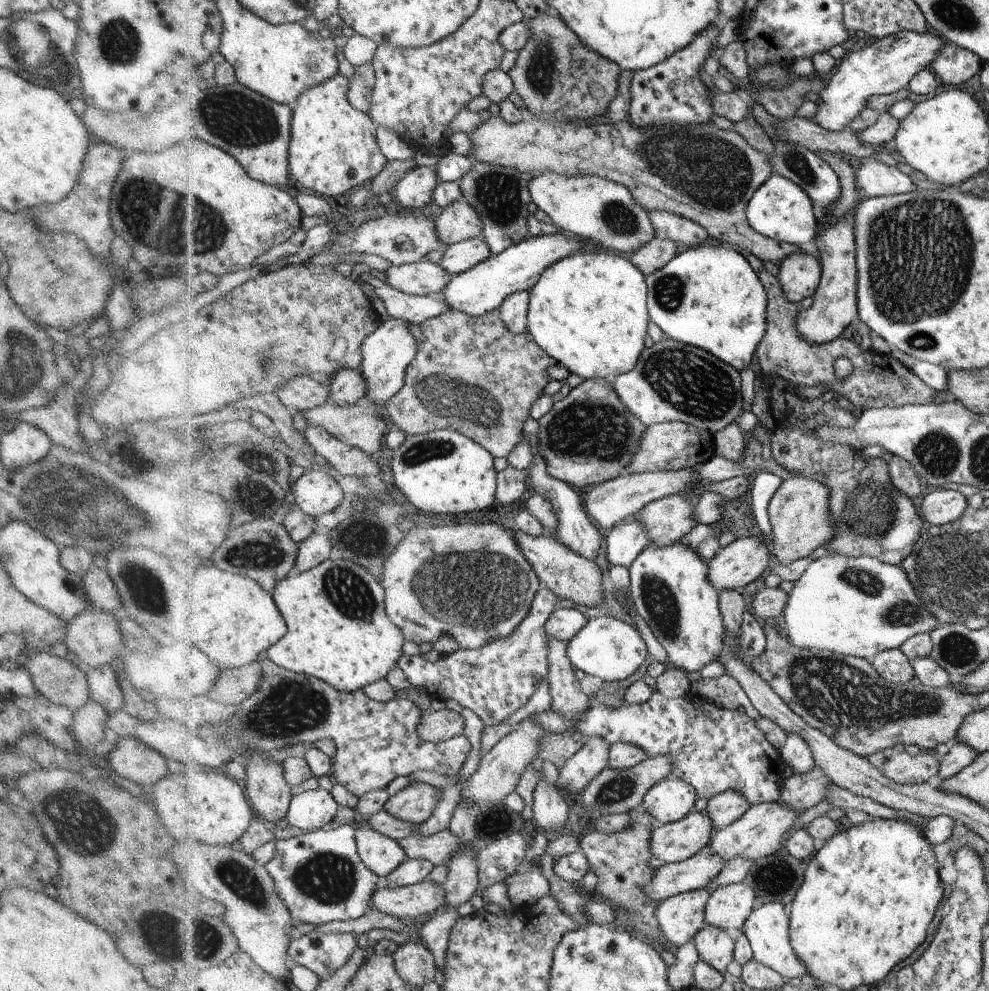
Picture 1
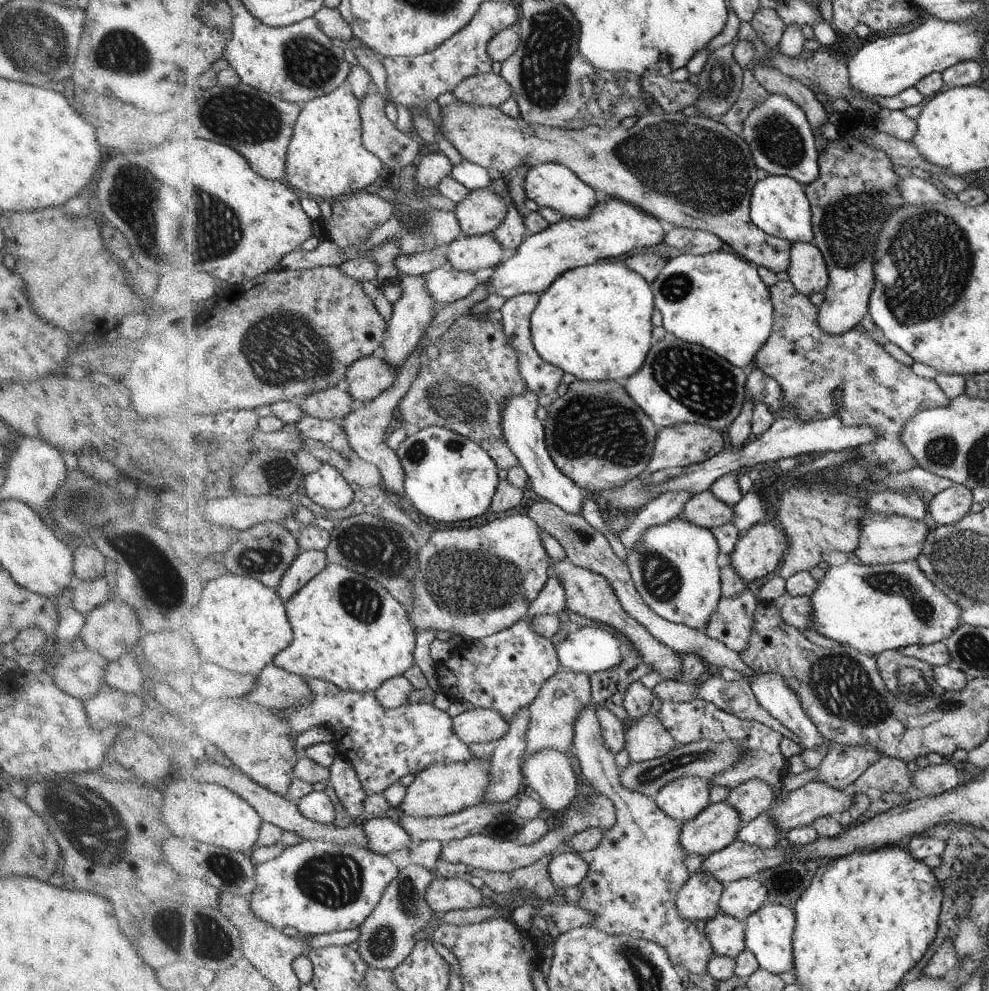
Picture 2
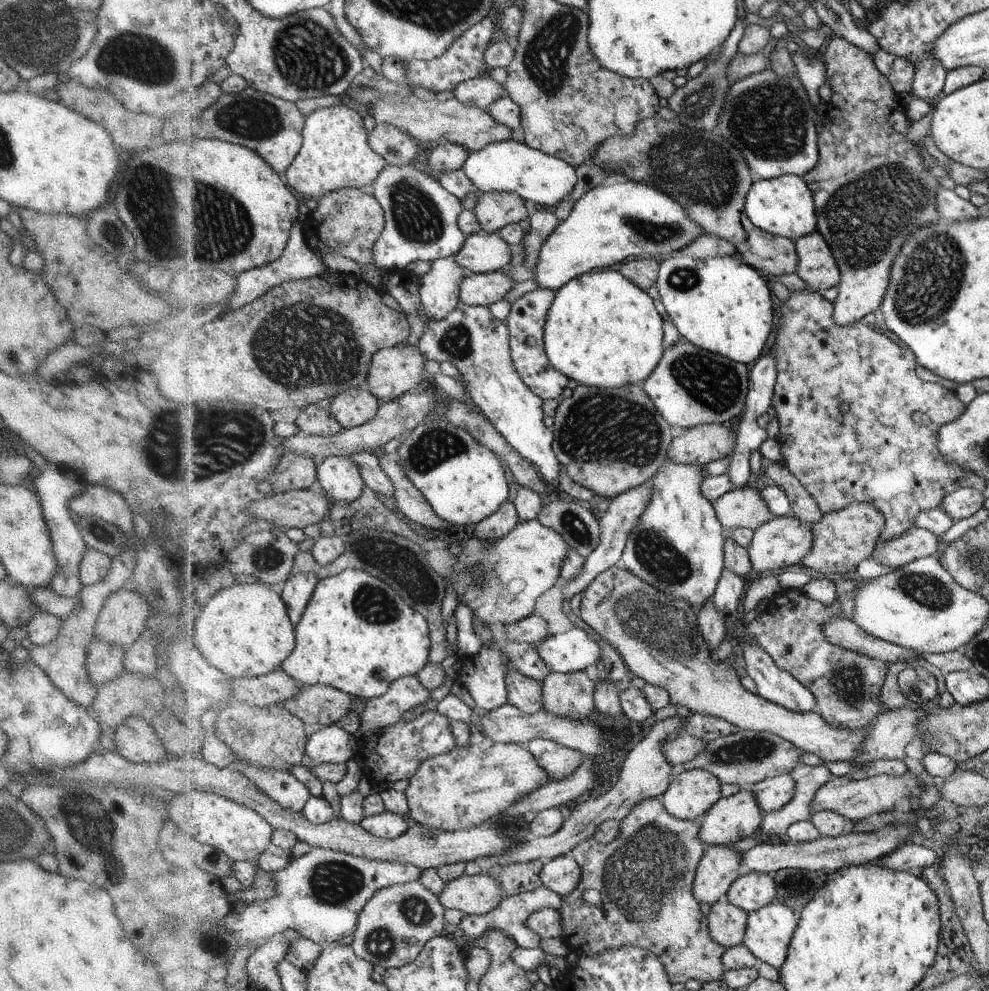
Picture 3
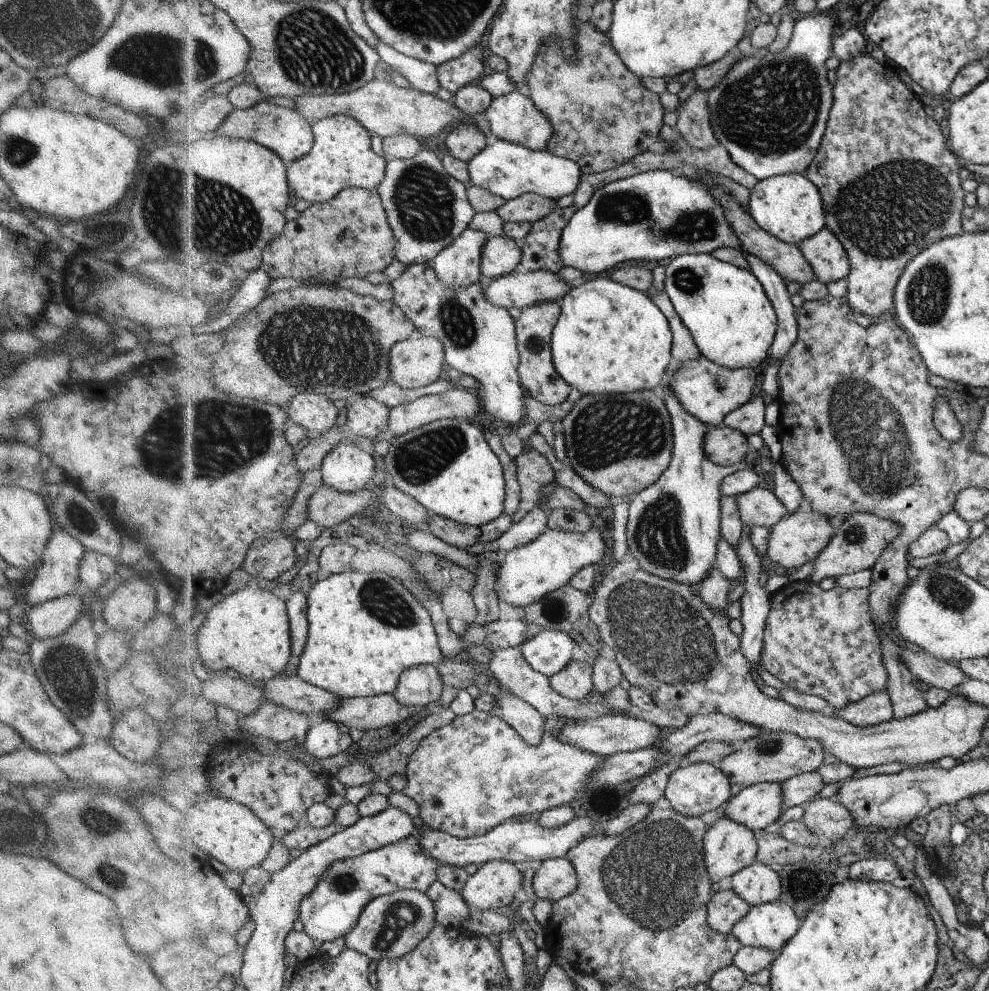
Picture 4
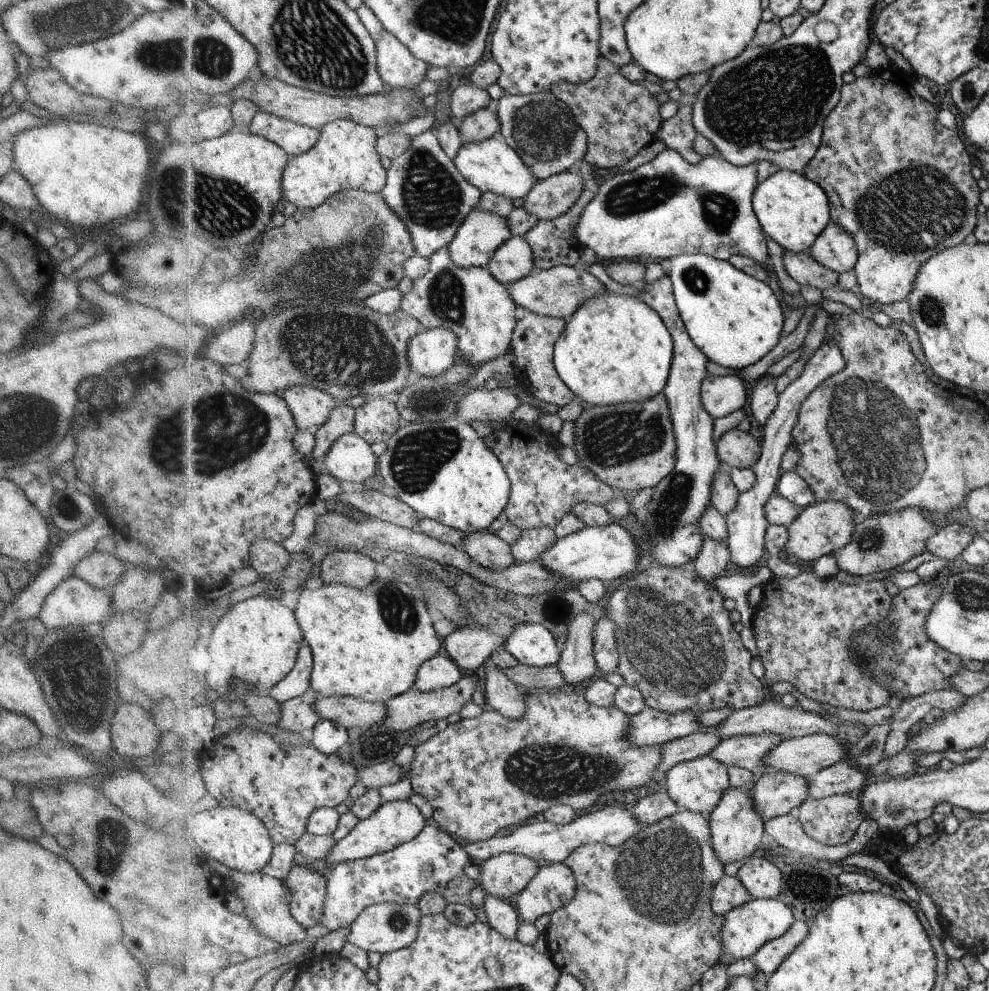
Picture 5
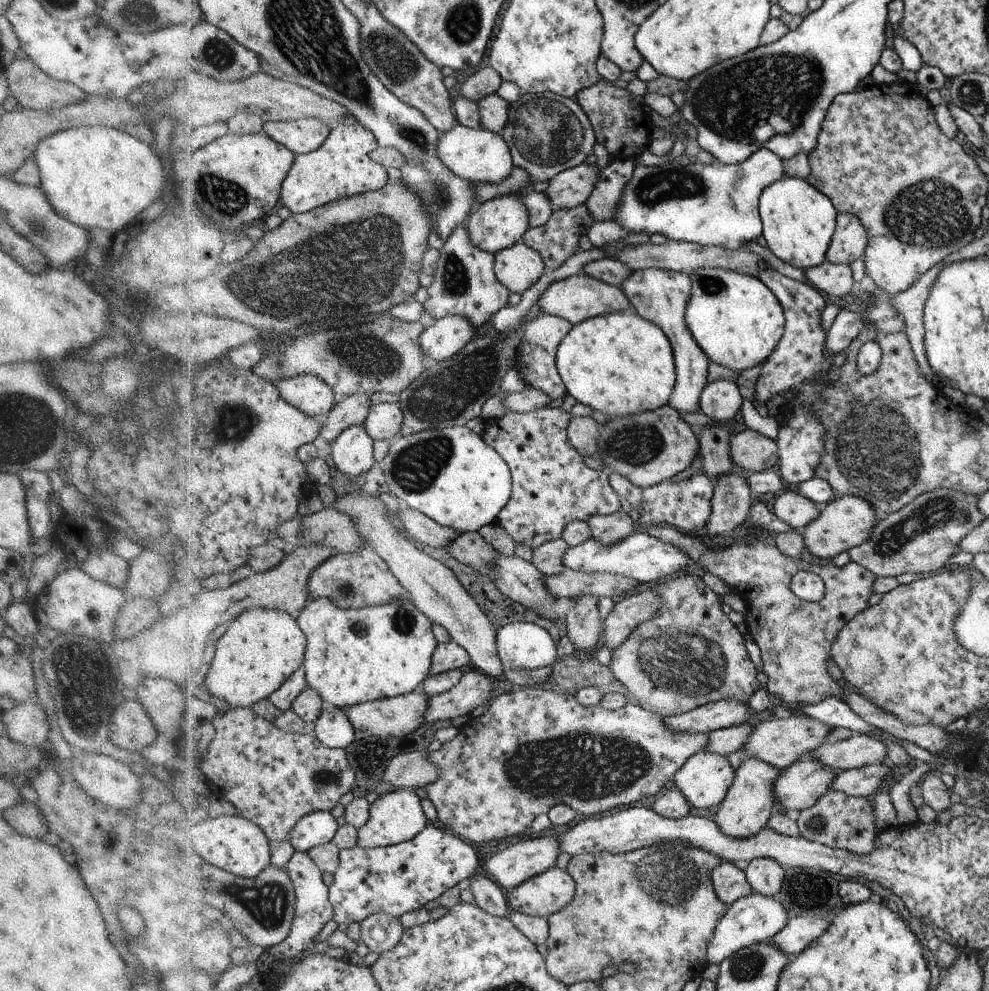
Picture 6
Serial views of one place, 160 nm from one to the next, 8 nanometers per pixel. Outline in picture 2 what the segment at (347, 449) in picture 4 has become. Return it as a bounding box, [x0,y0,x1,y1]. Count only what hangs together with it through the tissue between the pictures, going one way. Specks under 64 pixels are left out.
[304,461,356,510]

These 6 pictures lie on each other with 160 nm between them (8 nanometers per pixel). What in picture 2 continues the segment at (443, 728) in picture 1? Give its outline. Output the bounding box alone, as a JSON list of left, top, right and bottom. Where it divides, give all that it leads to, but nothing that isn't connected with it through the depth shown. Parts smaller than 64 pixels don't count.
[454,707,508,745]

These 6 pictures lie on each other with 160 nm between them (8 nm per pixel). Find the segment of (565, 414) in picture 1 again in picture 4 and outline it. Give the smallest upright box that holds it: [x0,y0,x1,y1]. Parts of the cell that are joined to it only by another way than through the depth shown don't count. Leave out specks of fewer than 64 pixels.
[560,391,674,501]

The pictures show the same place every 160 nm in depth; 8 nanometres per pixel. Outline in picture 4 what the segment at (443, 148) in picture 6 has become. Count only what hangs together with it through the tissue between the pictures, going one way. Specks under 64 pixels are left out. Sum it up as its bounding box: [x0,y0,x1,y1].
[467,139,582,201]

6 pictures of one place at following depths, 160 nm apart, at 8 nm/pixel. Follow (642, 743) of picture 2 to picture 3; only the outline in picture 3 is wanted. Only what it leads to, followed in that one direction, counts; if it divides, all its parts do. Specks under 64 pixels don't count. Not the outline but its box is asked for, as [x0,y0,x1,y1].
[663,733,706,767]

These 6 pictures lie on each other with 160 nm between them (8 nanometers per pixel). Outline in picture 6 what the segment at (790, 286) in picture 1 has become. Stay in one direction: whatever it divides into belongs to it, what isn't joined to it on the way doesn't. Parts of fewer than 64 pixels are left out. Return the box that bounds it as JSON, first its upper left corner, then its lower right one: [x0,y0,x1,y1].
[827,213,870,264]

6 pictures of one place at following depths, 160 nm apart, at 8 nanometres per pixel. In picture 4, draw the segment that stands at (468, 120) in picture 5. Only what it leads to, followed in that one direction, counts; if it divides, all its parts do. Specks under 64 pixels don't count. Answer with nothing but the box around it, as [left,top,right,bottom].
[445,123,487,162]

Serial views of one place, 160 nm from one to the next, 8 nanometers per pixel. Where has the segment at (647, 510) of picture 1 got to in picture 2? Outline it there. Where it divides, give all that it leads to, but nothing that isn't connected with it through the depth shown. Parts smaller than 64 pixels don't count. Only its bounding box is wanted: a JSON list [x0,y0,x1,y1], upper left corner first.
[678,490,735,530]

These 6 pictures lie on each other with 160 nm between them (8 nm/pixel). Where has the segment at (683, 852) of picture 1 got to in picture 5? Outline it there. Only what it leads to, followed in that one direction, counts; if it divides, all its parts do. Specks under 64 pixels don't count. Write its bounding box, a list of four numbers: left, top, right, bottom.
[749,770,810,822]

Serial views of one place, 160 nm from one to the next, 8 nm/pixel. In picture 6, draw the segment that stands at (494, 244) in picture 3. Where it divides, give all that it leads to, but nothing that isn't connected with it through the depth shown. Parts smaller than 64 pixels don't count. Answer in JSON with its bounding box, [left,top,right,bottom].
[495,240,542,294]

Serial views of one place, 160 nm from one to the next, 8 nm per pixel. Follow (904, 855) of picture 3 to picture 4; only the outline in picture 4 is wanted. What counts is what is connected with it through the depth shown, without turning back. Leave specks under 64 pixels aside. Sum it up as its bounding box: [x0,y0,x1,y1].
[848,859,899,882]

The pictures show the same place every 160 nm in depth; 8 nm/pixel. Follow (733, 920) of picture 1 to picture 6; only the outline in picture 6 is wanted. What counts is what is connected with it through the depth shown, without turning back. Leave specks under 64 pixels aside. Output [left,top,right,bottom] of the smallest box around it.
[743,857,784,896]

